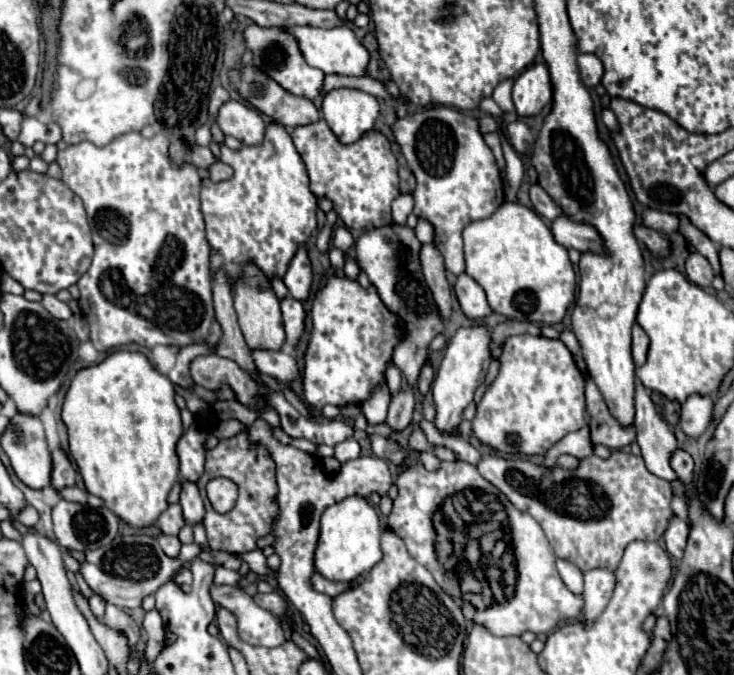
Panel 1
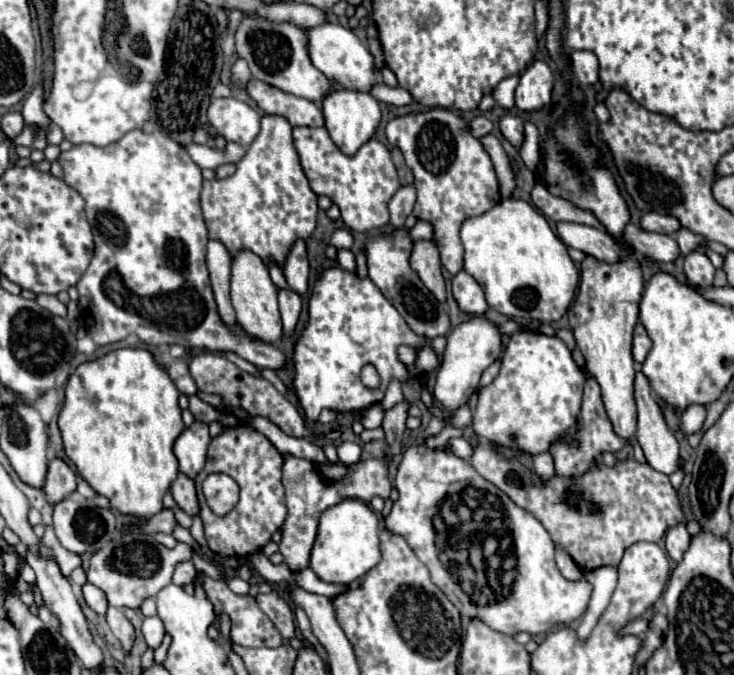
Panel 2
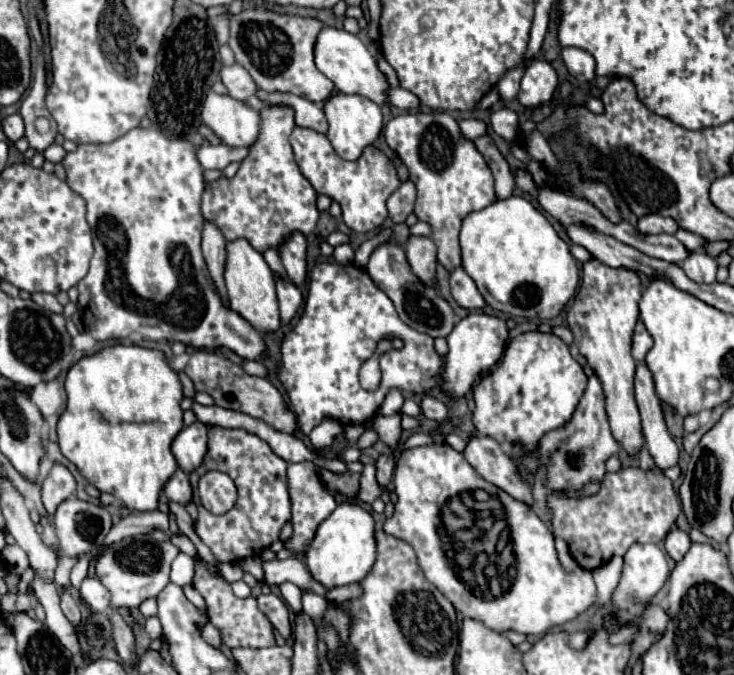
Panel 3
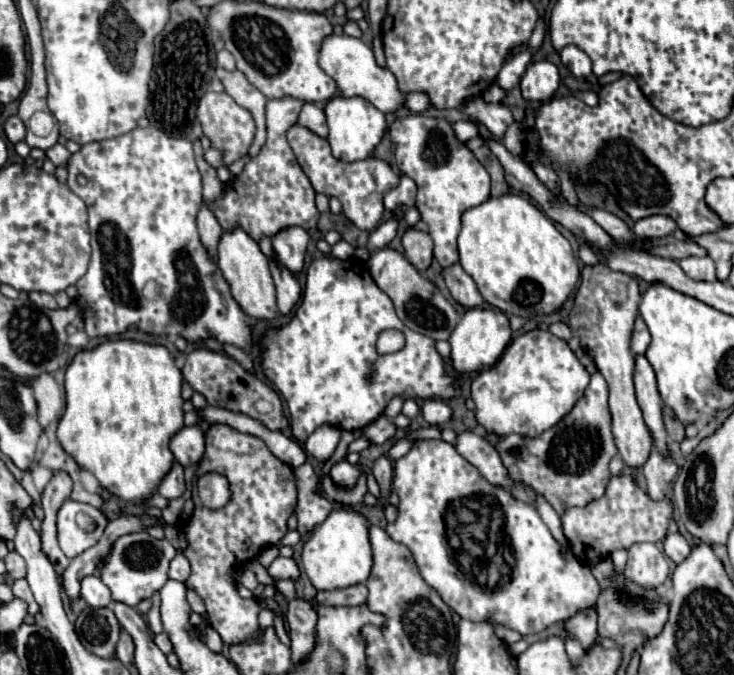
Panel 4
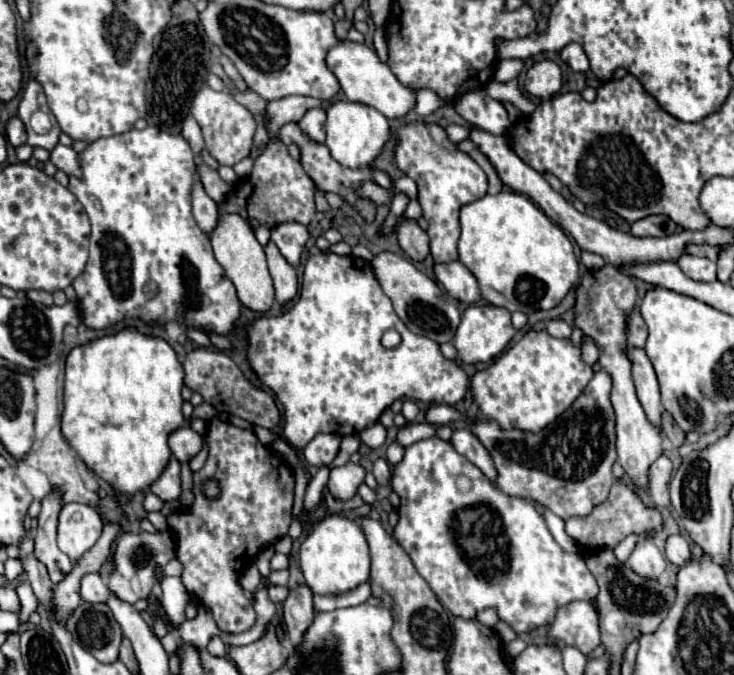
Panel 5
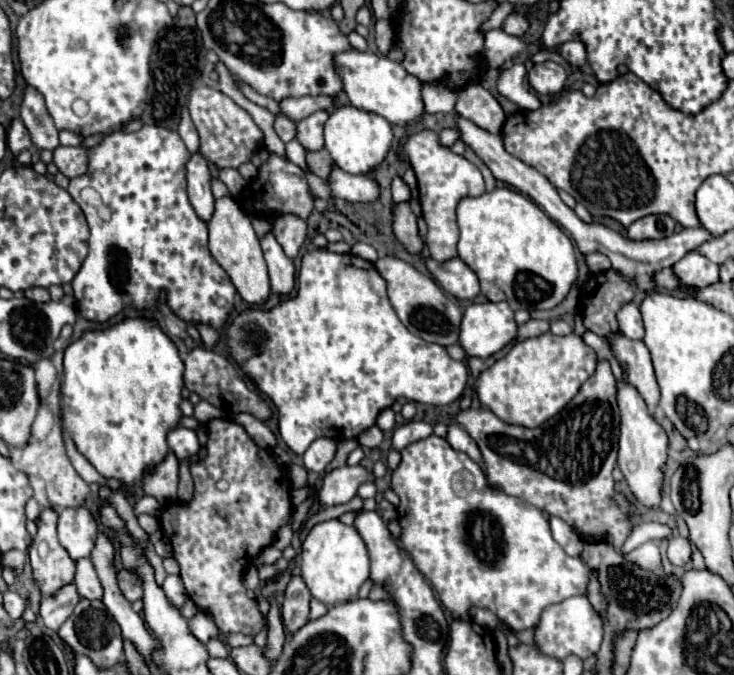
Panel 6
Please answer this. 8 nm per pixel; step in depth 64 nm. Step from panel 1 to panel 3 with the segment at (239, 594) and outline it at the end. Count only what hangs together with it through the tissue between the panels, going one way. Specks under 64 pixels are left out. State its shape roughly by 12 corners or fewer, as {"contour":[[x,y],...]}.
{"contour":[[206,562],[194,588],[226,646],[276,644],[256,598],[236,598]]}

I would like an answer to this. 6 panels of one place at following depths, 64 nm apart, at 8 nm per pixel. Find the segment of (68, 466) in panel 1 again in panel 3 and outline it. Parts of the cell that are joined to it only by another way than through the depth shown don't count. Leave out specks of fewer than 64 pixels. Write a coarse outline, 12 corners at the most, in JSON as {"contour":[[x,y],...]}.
{"contour":[[54,464],[42,482],[42,502],[52,516],[76,490],[76,480]]}

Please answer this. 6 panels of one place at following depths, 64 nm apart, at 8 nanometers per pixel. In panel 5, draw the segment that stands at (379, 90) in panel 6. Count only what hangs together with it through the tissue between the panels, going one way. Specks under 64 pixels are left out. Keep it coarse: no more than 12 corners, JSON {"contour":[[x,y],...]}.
{"contour":[[340,40],[326,66],[352,102],[386,118],[414,108],[400,84],[366,44]]}

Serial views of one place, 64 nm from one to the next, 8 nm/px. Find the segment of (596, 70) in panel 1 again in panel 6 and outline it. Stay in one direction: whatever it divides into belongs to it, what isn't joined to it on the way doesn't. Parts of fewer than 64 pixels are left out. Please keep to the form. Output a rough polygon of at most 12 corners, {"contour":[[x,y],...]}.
{"contour":[[572,40],[560,46],[560,54],[572,66],[586,64],[586,48]]}

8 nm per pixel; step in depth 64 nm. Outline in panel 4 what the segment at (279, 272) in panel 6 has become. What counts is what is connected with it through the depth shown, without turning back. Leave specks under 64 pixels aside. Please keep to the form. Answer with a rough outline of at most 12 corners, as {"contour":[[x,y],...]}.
{"contour":[[278,260],[270,272],[280,314],[290,314],[300,300],[300,284]]}

